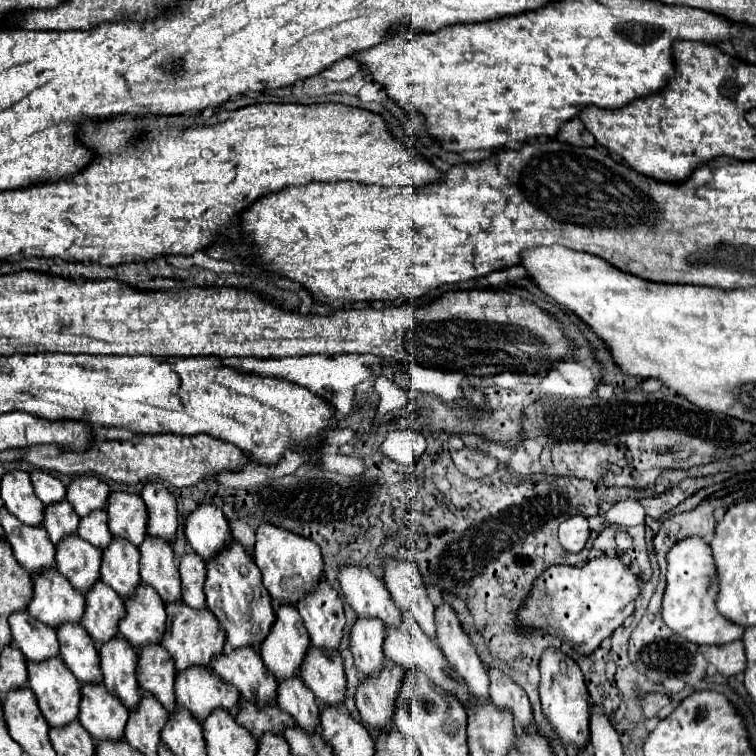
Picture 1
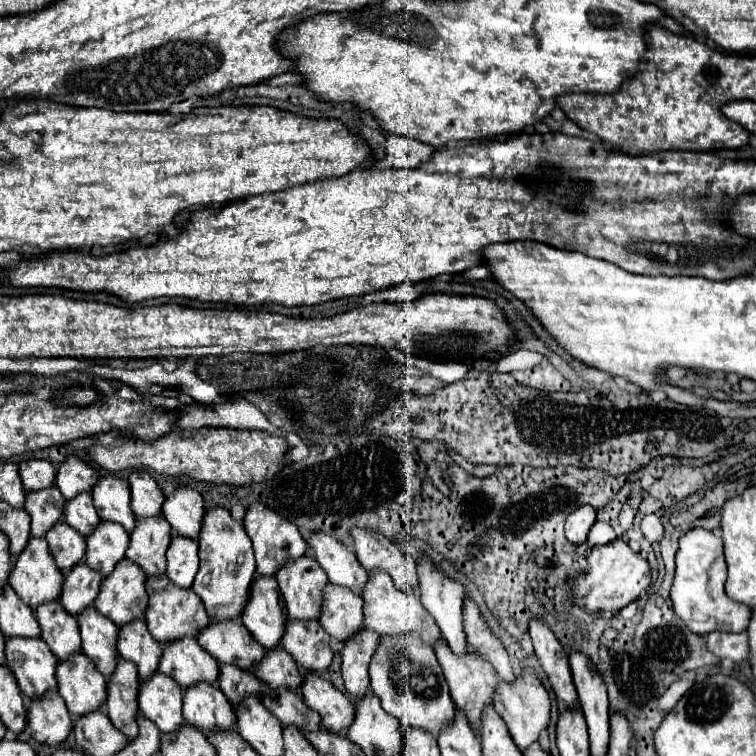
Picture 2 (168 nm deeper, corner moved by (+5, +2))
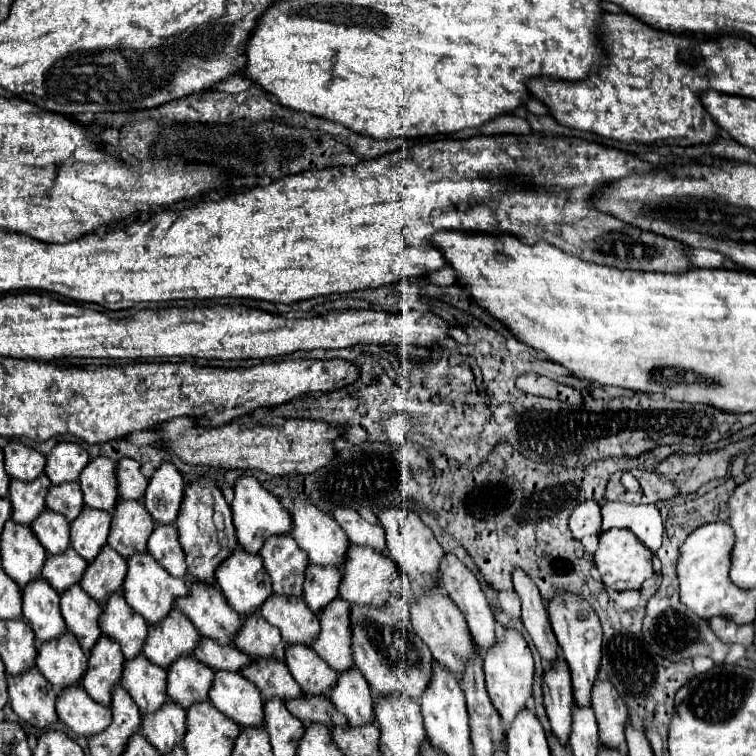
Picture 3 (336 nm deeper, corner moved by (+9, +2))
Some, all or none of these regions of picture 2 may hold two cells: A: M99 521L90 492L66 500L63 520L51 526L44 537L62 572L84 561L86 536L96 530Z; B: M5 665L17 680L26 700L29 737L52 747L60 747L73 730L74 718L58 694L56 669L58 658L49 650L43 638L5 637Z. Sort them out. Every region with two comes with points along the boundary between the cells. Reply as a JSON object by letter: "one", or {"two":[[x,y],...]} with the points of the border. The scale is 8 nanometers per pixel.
{"A":{"two":[[63,520],[74,529],[85,537]]},"B":{"two":[[56,692],[48,691],[42,696],[34,696],[27,699]]}}

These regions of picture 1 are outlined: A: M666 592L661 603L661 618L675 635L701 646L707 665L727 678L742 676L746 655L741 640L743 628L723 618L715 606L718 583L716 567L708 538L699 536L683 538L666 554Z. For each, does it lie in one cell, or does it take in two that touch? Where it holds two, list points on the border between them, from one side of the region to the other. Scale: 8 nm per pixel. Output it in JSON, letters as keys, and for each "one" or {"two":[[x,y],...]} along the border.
{"A":{"two":[[740,639],[721,644],[707,643],[702,648]]}}

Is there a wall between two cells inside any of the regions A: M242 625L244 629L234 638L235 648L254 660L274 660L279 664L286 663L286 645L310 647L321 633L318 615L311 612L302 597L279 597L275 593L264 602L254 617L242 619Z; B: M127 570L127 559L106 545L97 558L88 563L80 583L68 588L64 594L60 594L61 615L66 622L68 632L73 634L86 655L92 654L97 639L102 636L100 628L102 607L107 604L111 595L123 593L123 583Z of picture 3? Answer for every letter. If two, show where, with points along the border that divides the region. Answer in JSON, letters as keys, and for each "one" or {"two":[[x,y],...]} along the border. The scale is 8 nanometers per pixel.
{"A":{"two":[[259,611],[277,630],[281,640],[286,644]]},"B":{"two":[[80,583],[80,587],[102,606]]}}

